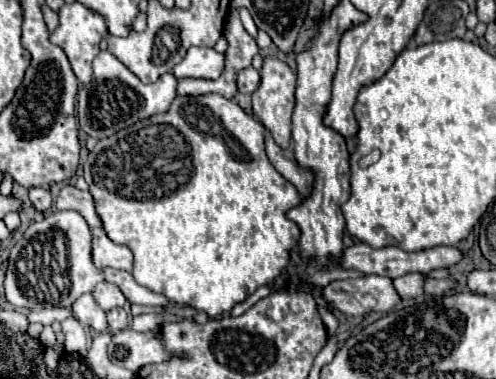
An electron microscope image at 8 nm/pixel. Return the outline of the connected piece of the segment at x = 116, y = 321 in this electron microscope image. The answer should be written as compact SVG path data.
M122 307L108 311L108 327L112 331L120 331L120 329L128 327L128 315L126 315L126 311Z

